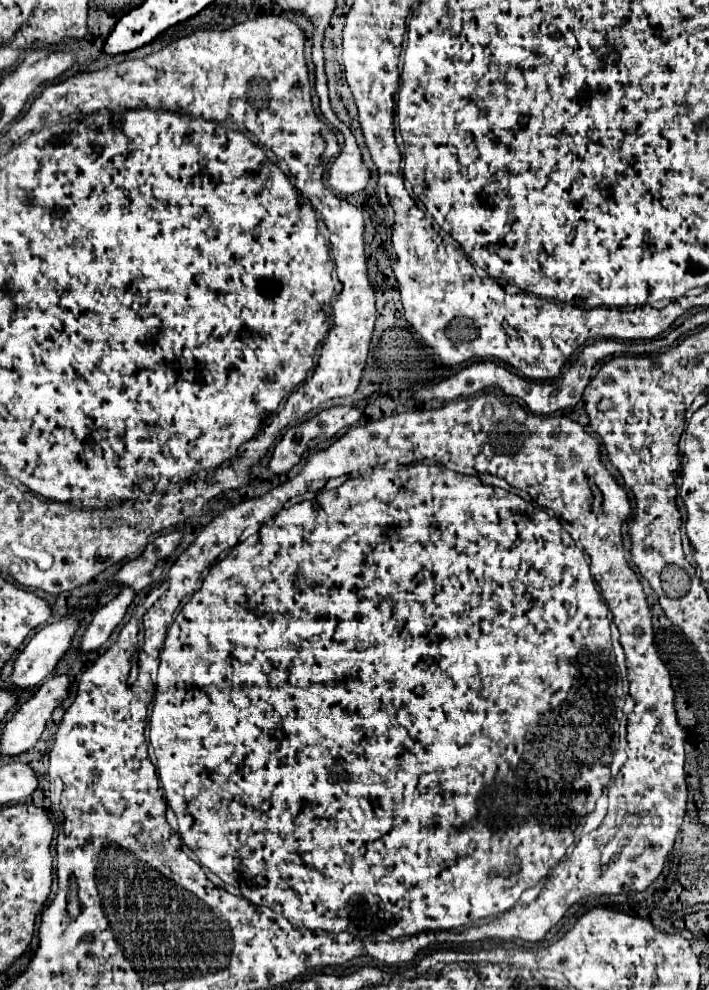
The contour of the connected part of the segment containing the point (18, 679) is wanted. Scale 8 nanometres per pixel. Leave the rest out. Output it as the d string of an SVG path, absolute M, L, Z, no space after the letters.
M70 616L38 630L18 654L10 682L18 684L18 688L22 690L42 684L46 676L54 670L56 662L70 648L70 640L76 628L78 618Z

